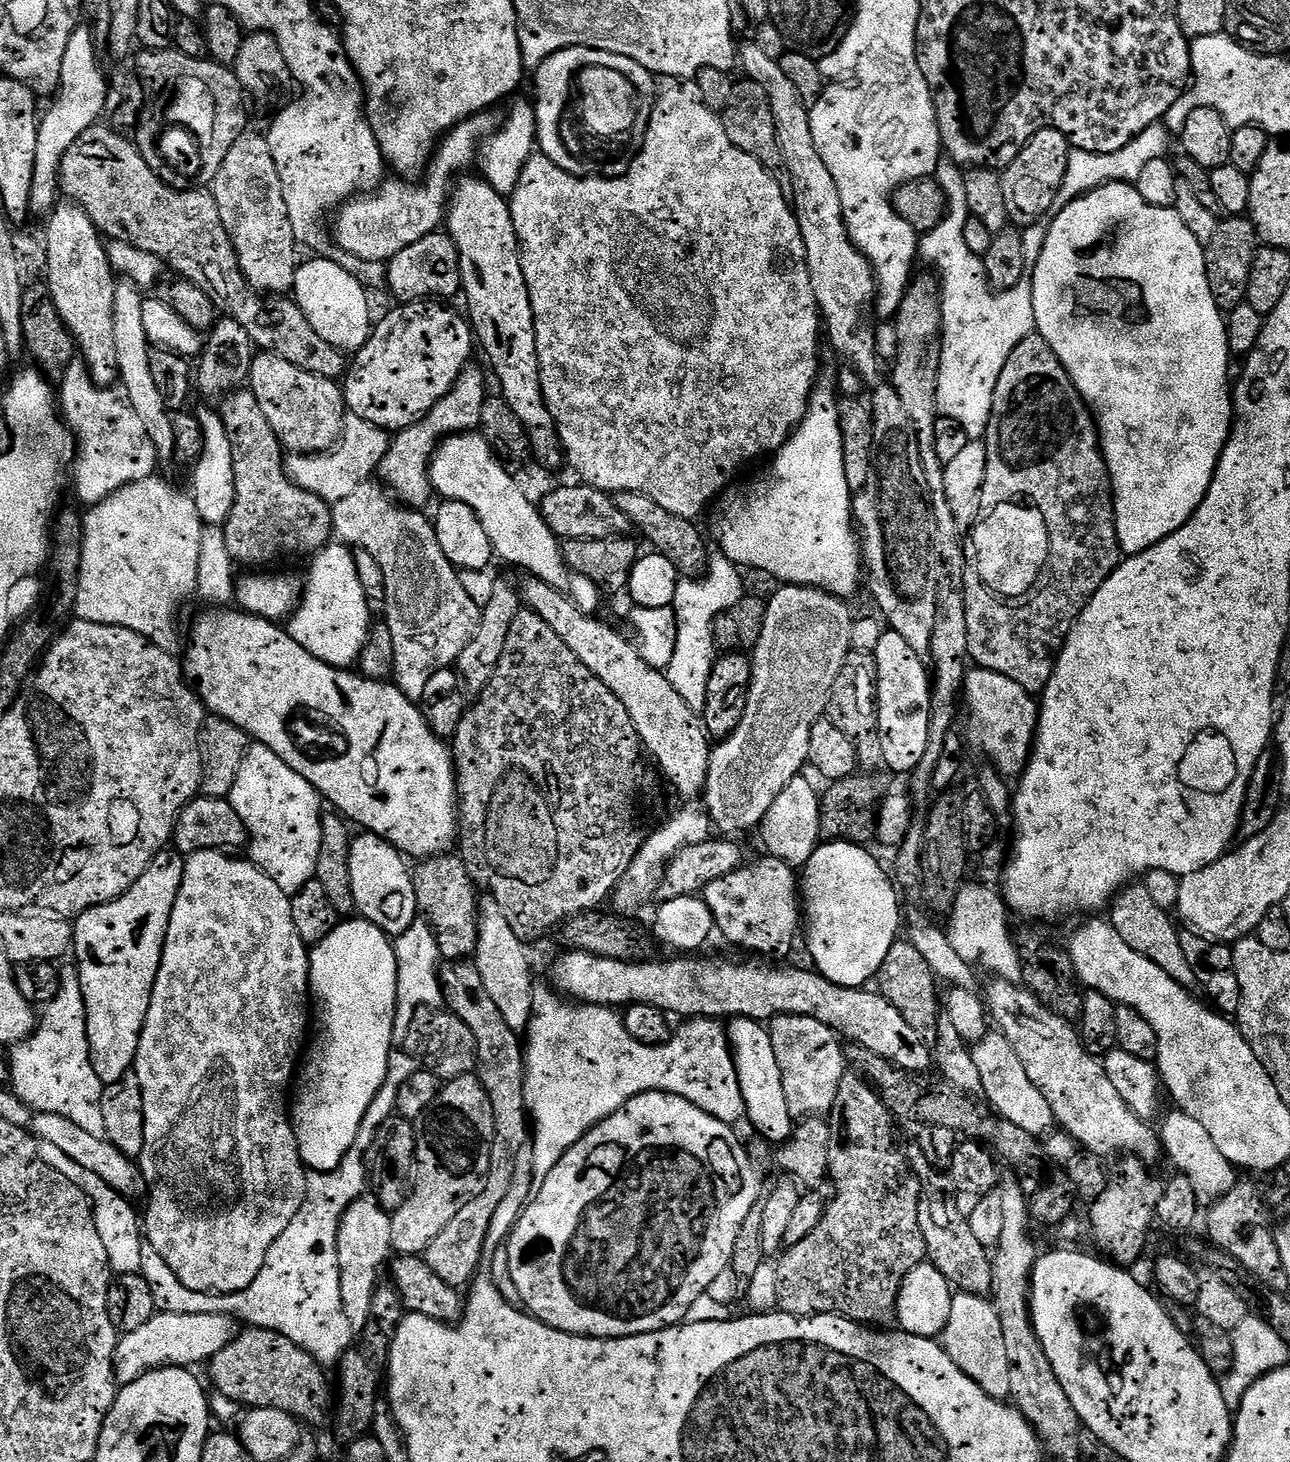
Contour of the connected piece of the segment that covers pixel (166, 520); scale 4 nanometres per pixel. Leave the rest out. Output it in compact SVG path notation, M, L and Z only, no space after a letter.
M155 474L146 477L141 481L133 484L122 486L121 489L110 494L108 498L100 504L96 504L87 509L84 516L84 545L82 546L82 558L80 559L80 581L78 582L78 590L74 607L76 607L75 615L86 622L98 622L106 626L122 626L134 630L134 634L142 634L150 642L154 642L154 646L158 646L162 650L175 653L176 647L181 647L182 632L176 629L176 623L180 620L180 607L187 602L191 596L197 595L198 589L198 550L202 550L202 534L205 530L205 523L200 519L198 514L198 506L194 506L191 495L187 491L179 492L176 488L171 488L166 481Z

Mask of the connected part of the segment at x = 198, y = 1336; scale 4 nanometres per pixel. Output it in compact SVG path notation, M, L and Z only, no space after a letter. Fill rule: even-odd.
M157 1311L155 1316L150 1318L150 1322L146 1322L146 1326L138 1326L138 1330L130 1330L123 1333L116 1341L116 1355L112 1357L112 1364L116 1368L116 1383L123 1386L125 1384L133 1384L138 1378L142 1378L142 1374L153 1372L155 1368L186 1368L191 1369L192 1364L203 1365L211 1360L214 1354L218 1354L218 1350L225 1348L232 1337L238 1331L238 1324L231 1315L210 1314L172 1314Z

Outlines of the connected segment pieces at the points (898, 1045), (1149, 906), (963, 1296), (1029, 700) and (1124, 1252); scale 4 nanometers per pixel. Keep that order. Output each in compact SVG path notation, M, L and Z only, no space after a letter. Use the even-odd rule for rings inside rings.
M571 950L563 953L565 956L560 956L556 960L556 965L552 968L552 976L560 983L559 991L563 993L565 997L571 998L573 1001L582 1004L600 1004L603 1008L615 1008L617 1010L623 1009L625 1006L632 1004L645 1004L646 1006L657 1007L658 1010L667 1013L669 1017L675 1018L675 1016L692 1016L691 1018L707 1018L709 1020L723 1021L725 1018L733 1018L741 1016L742 1018L754 1019L761 1022L770 1022L776 1016L805 1016L806 1018L818 1018L818 1022L822 1022L826 1026L830 1026L836 1033L838 1033L845 1041L853 1044L861 1044L866 1046L866 1050L874 1050L874 1054L878 1054L882 1058L886 1058L890 1062L897 1064L902 1070L907 1072L928 1072L934 1064L934 1052L930 1047L930 1044L923 1040L917 1031L913 1029L906 1022L906 1019L902 1018L898 1009L886 1000L879 991L865 990L864 988L847 988L846 986L838 986L834 982L830 982L825 976L820 975L819 972L808 968L771 968L771 963L768 962L756 962L760 964L743 964L740 960L715 960L712 956L704 956L699 960L699 955L696 954L684 954L679 958L680 960L652 960L653 958L645 958L639 962L634 960L615 960L614 958L602 958L601 956L595 956L589 952L574 952Z
M1142 882L1127 885L1116 899L1111 901L1111 912L1112 928L1118 930L1118 934L1122 934L1122 942L1126 942L1126 946L1130 946L1130 950L1138 950L1138 954L1142 954L1142 958L1150 958L1150 962L1162 966L1162 970L1166 970L1166 974L1170 974L1170 978L1174 978L1174 982L1178 982L1182 987L1189 990L1197 987L1197 973L1194 966L1190 966L1190 961L1182 950L1181 929L1176 928L1177 921L1175 919L1172 921L1168 917L1171 916L1169 909L1158 906L1158 902L1154 902L1154 898L1150 898L1150 890L1146 890L1146 886Z
M957 1291L952 1298L950 1318L942 1333L942 1347L946 1354L969 1376L990 1398L1007 1401L1010 1390L1010 1358L1006 1358L1006 1341L1002 1339L1002 1322L991 1299L975 1296L970 1292Z
M973 667L964 680L962 700L968 703L972 732L981 750L993 760L989 761L996 771L1005 778L1023 776L1028 759L1032 757L1032 745L1036 743L1036 727L1040 721L1037 697L1018 686L1018 682L1010 682L1006 674Z
M1124 1154L1114 1164L1115 1175L1109 1179L1102 1198L1091 1201L1087 1219L1090 1221L1090 1236L1093 1236L1117 1266L1132 1266L1140 1260L1148 1244L1148 1231L1156 1220L1158 1198L1162 1198L1165 1181L1151 1172L1149 1165L1139 1156ZM1117 1172L1117 1176L1116 1176ZM1092 1219L1092 1224L1091 1220Z

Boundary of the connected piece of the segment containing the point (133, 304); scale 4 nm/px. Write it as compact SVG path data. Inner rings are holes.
M124 280L117 283L114 294L114 344L117 347L119 381L130 396L131 405L139 415L139 420L146 426L150 441L159 459L166 462L172 460L176 454L174 442L174 426L172 417L166 411L162 402L162 393L155 385L151 375L149 350L152 347L146 338L146 326L143 325L142 306L144 296L141 289L131 281Z

